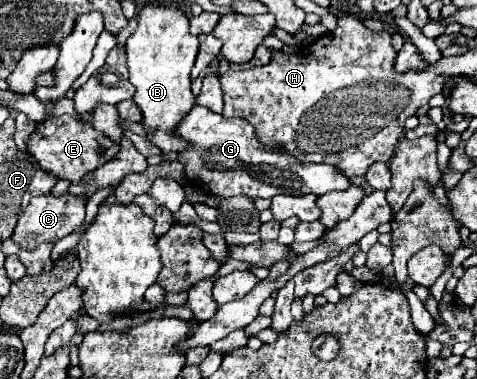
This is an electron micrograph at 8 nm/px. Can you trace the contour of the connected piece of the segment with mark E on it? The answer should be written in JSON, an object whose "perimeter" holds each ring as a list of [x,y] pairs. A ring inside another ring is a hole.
{"perimeter":[[[69,114],[55,116],[55,118],[49,118],[47,122],[43,122],[43,126],[37,128],[27,138],[27,148],[39,160],[41,170],[55,174],[59,180],[69,180],[71,184],[81,182],[81,178],[87,172],[97,170],[97,166],[103,166],[105,162],[113,160],[115,154],[119,152],[119,146],[111,138],[107,138],[105,134],[95,130],[91,122],[79,120]]]}

